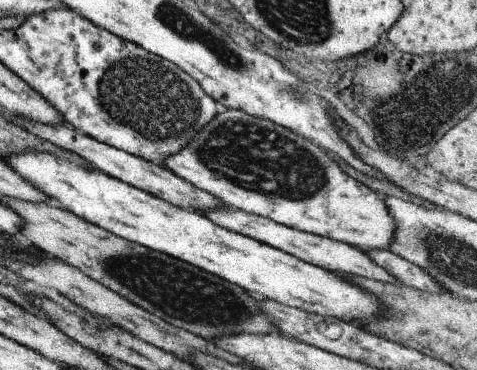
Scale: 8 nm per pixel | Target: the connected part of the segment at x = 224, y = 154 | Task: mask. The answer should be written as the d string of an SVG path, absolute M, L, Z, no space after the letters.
M227 109L226 111L216 114L204 128L199 132L196 132L192 136L192 140L188 140L188 144L184 148L180 148L180 152L172 154L172 156L166 156L160 164L162 168L168 169L172 174L176 174L178 178L186 180L186 183L192 184L194 188L208 192L211 196L214 196L216 200L220 200L223 205L246 212L247 214L257 215L269 220L274 223L282 224L283 226L301 231L311 233L320 237L326 237L335 241L340 241L354 248L360 249L361 251L386 251L393 239L395 234L395 222L388 212L387 206L383 195L380 193L370 190L367 186L364 186L361 182L354 180L351 176L348 176L337 163L332 156L328 156L318 146L315 146L310 140L302 138L302 136L292 133L290 130L277 126L264 118L256 118L256 116L249 116L244 112L237 109Z

